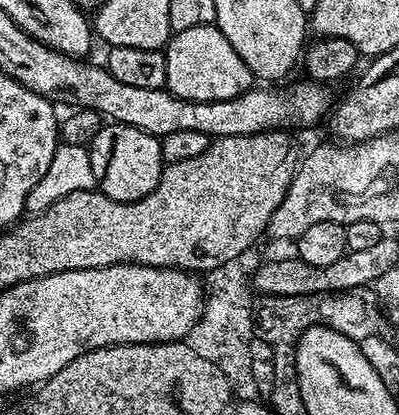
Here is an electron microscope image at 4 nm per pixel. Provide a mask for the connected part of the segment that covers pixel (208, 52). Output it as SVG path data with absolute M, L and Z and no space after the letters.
M215 25L190 27L190 31L173 33L164 53L166 86L174 95L191 101L226 101L253 88L250 67L242 63L238 51L230 47L230 39Z

